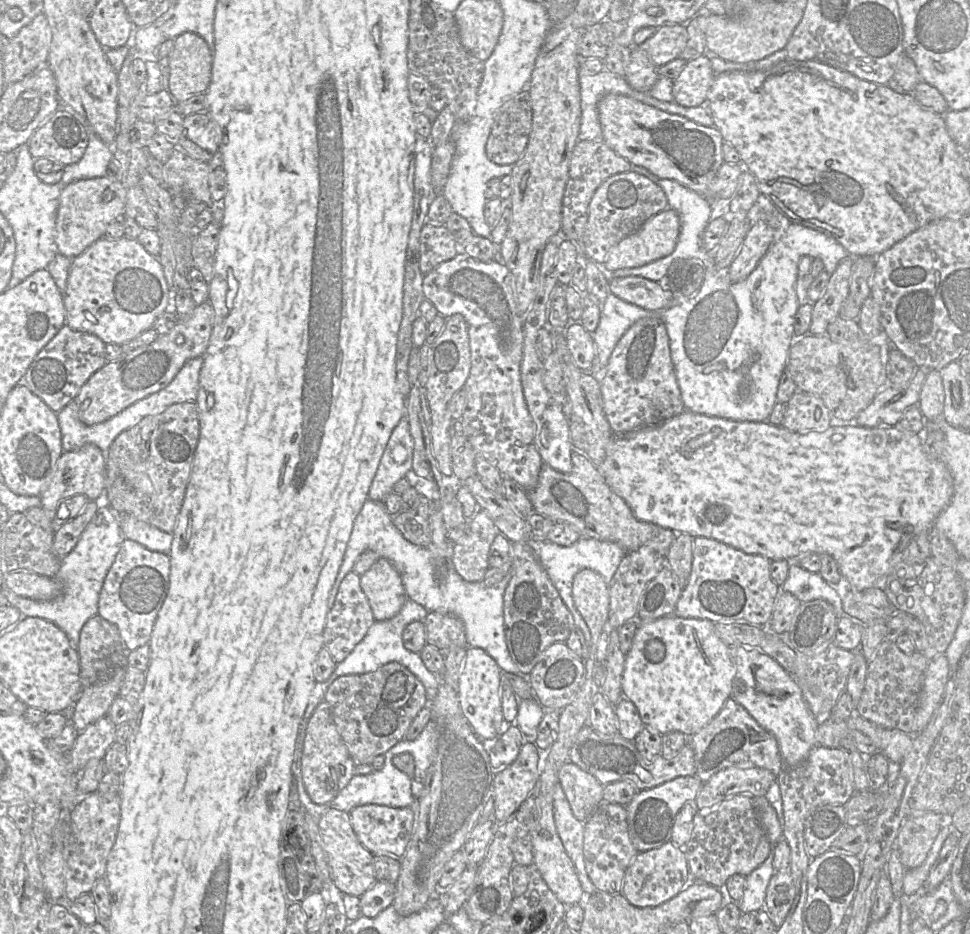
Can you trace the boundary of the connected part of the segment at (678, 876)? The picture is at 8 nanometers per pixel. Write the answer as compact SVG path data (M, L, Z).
M671 840L658 848L638 852L626 869L622 895L635 907L656 907L675 897L691 881L684 851Z

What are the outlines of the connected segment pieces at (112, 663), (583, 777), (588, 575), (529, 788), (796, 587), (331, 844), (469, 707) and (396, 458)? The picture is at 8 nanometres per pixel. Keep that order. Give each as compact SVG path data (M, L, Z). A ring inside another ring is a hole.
M98 614L90 618L80 632L78 644L82 689L87 686L107 683L116 674L125 674L128 669L129 652L113 624Z
M571 762L561 767L558 778L573 815L585 823L603 803L604 785Z
M582 569L574 577L572 597L578 612L591 633L591 656L594 656L601 633L607 627L609 585L591 569Z
M525 742L511 764L495 769L492 797L496 824L510 819L533 791L540 777L539 758L536 744Z
M796 561L790 562L788 577L781 591L794 595L801 603L825 600L834 607L838 616L844 615L842 600L836 590L819 573L807 571Z
M330 809L318 821L323 847L328 857L333 884L344 894L360 897L376 881L374 873L374 854L367 850L357 839L349 812Z
M477 647L467 648L458 680L458 697L463 715L481 740L497 739L508 724L502 712L501 679L502 670L487 652Z
M404 416L393 429L386 444L369 490L369 499L384 502L393 493L395 483L412 470L413 449L409 422L407 416Z

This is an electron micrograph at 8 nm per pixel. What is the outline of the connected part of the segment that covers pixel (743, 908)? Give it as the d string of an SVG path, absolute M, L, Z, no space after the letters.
M774 845L765 861L746 876L746 886L741 900L735 902L742 914L757 912L764 908L766 892L771 878L775 874L773 868Z

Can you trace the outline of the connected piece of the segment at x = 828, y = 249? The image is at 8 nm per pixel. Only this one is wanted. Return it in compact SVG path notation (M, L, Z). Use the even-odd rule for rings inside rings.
M790 223L789 226L786 228L784 234L779 237L769 248L767 253L763 256L760 260L756 268L751 272L751 274L744 279L743 281L733 283L730 281L728 277L728 269L720 270L717 269L714 263L713 252L708 252L704 249L702 244L698 244L696 248L696 252L698 253L698 258L704 267L705 267L705 277L704 281L701 285L701 289L699 293L690 299L687 300L677 300L673 305L670 307L660 311L660 312L653 312L641 308L637 305L631 304L626 302L619 297L615 296L614 294L609 293L604 303L601 305L601 316L598 327L592 333L593 340L595 343L596 349L596 357L593 361L591 368L589 369L589 373L592 374L597 380L600 379L601 374L607 367L609 362L610 356L618 343L621 337L625 334L625 332L638 320L647 317L659 317L665 324L667 329L667 334L670 340L670 352L672 361L674 364L676 377L678 381L678 385L681 391L682 401L685 410L699 414L705 415L709 417L716 417L720 419L725 419L728 421L736 421L736 422L752 422L752 423L759 423L767 421L770 416L771 411L773 410L777 401L777 389L779 385L779 381L781 378L782 373L785 371L789 350L791 347L791 342L794 337L794 323L795 323L795 316L797 310L800 306L800 301L796 292L796 284L798 281L798 265L803 256L810 256L812 258L820 258L824 264L824 270L826 270L830 275L836 270L837 266L841 262L842 259L847 257L849 254L845 250L845 248L833 237L828 236L820 231L817 231L812 228L808 228L801 224Z

